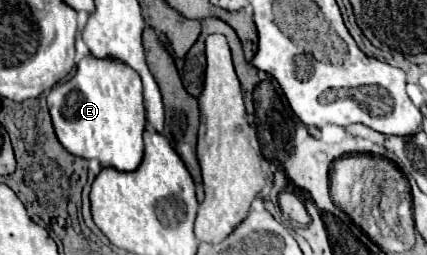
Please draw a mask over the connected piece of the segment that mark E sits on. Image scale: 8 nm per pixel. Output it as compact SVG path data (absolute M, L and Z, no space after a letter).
M87 56L79 62L77 74L71 80L67 80L65 84L57 84L55 90L49 92L47 106L57 140L61 142L61 146L65 146L65 150L69 150L69 154L85 160L95 158L103 168L115 168L119 172L133 172L141 164L143 132L147 126L145 108L143 108L143 86L139 74L129 66L115 60L99 60Z

